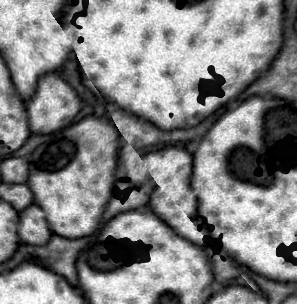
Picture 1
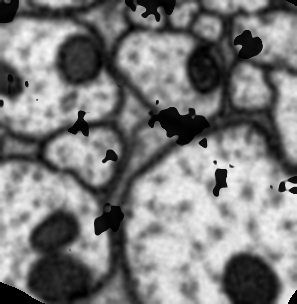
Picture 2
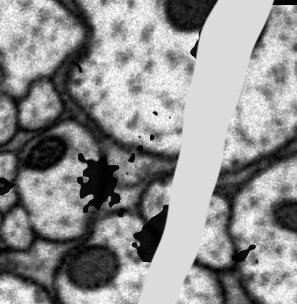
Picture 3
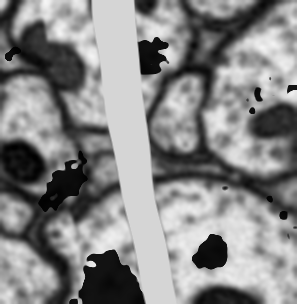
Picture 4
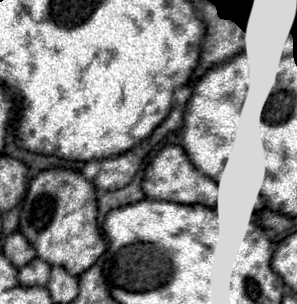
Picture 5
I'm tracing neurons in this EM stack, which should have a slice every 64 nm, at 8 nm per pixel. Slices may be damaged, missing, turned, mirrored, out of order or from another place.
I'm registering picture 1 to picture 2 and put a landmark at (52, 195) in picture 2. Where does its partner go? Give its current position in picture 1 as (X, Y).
(223, 189)

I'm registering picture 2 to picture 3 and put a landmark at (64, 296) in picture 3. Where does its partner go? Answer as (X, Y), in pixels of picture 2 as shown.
(66, 20)

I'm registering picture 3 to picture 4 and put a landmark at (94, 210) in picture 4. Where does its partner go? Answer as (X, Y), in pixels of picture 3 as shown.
(105, 128)

